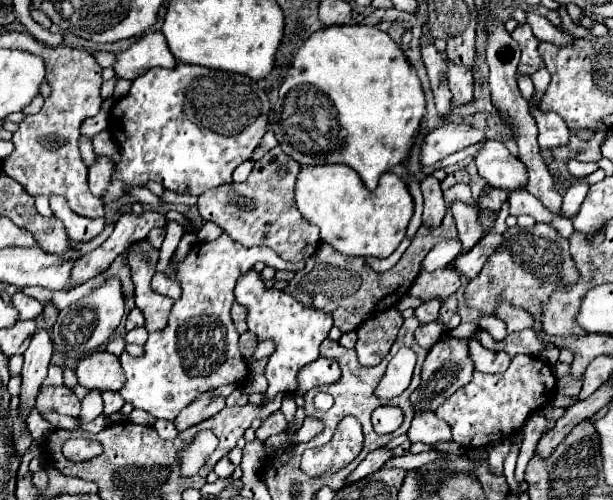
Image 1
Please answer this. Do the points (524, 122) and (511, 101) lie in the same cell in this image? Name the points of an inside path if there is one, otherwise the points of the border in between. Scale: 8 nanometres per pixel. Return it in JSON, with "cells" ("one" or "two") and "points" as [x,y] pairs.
{"cells":"one","points":[[512,113]]}

